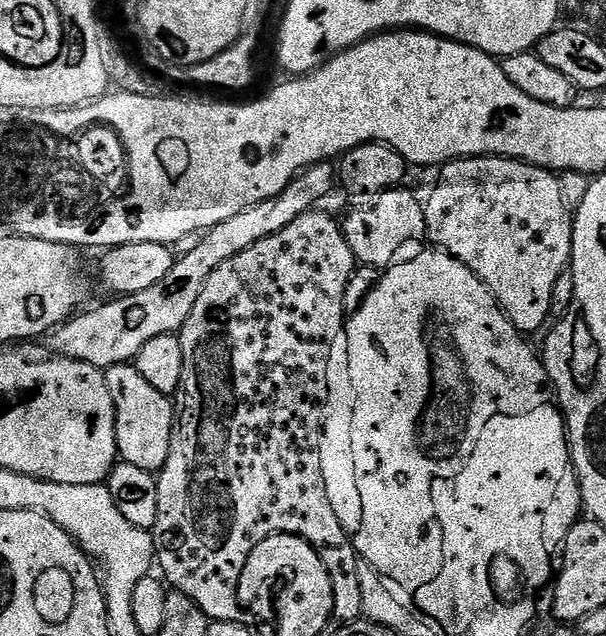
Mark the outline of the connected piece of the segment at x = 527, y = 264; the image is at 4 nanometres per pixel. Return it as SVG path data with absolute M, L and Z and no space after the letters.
M463 157L459 161L451 161L448 165L440 166L441 178L437 181L437 186L433 189L429 201L424 202L425 206L425 227L428 240L433 240L432 244L443 253L449 253L459 263L463 263L473 272L477 278L491 291L494 299L500 303L501 308L512 319L513 325L522 335L530 335L536 329L546 328L545 320L550 320L553 307L553 292L555 283L564 269L570 268L573 256L573 213L570 202L564 193L561 185L561 178L556 172L541 169L538 165L529 165L526 161L516 161L514 157Z

